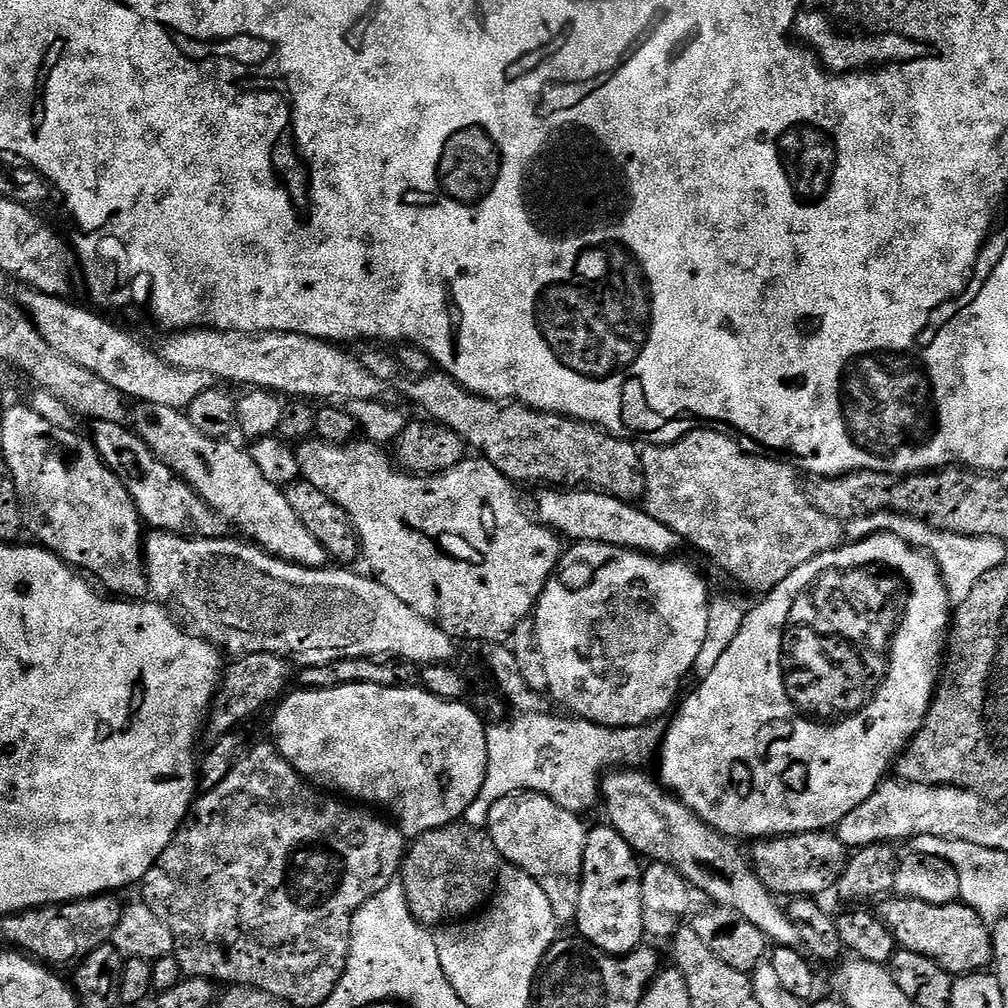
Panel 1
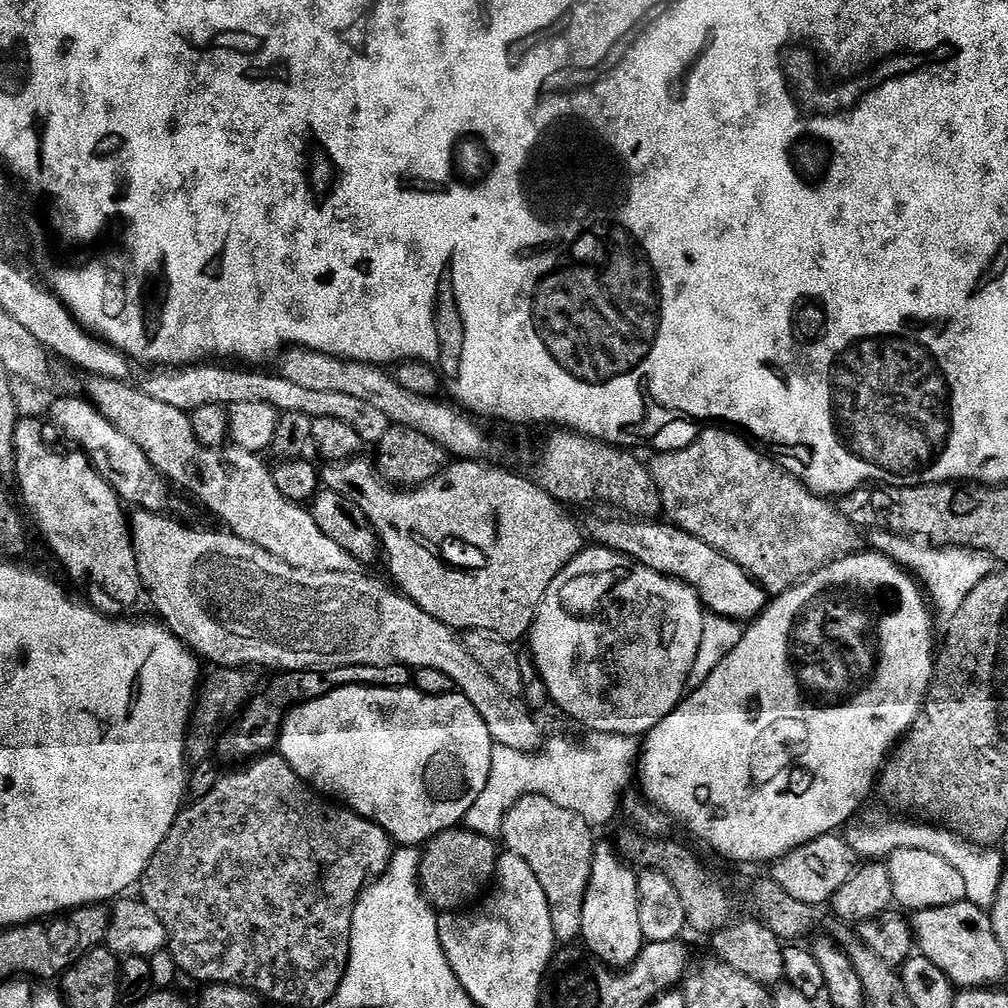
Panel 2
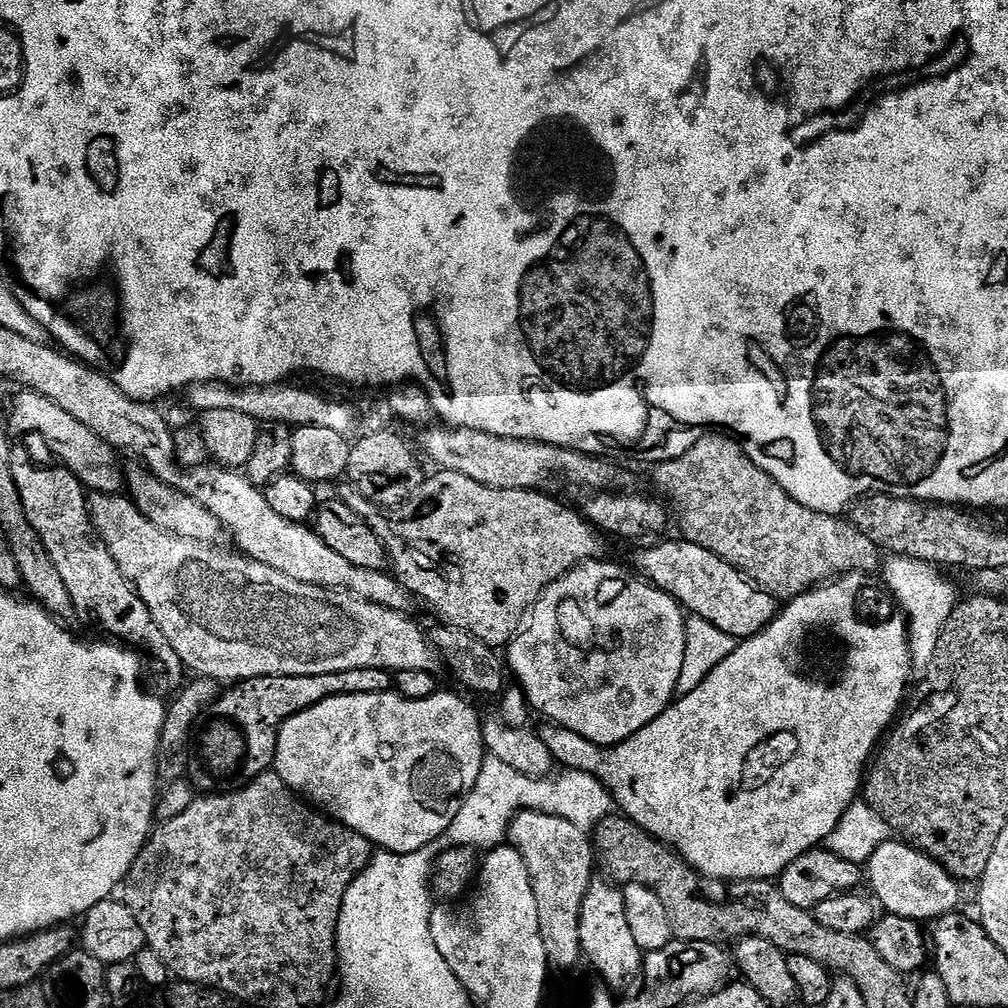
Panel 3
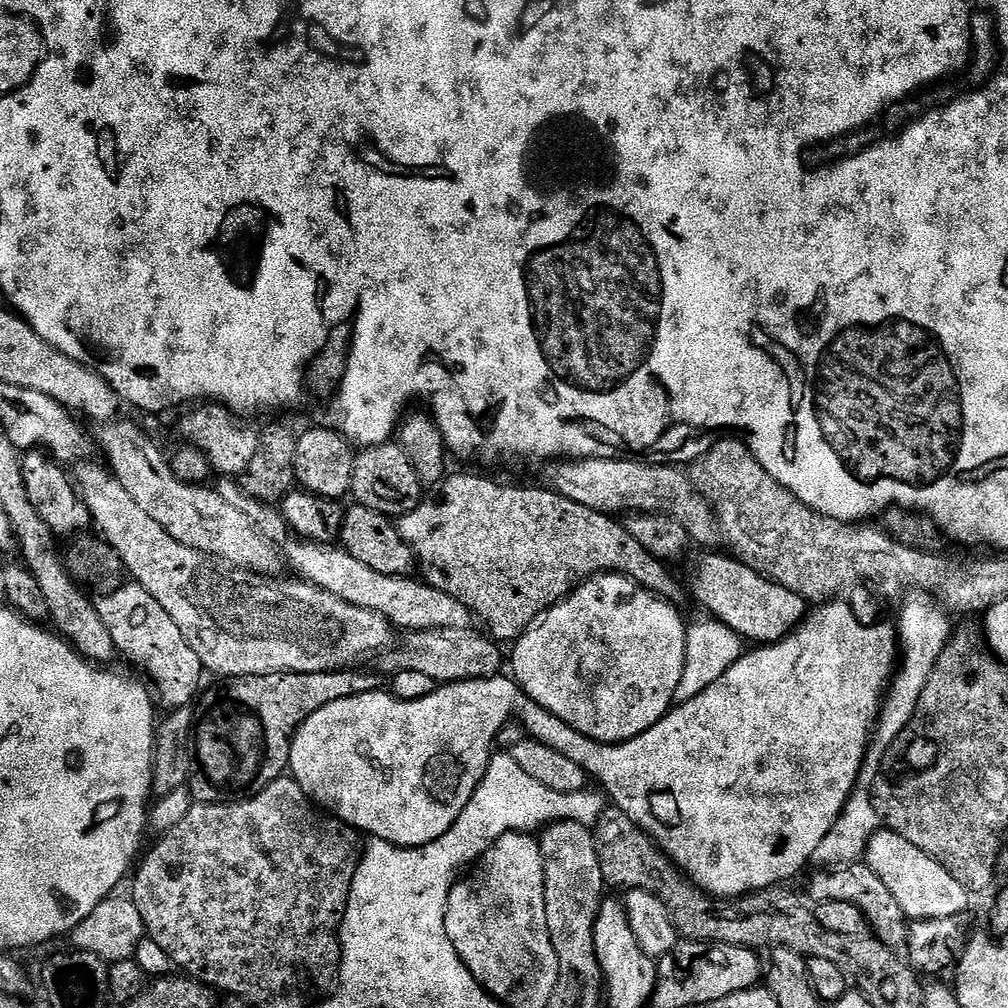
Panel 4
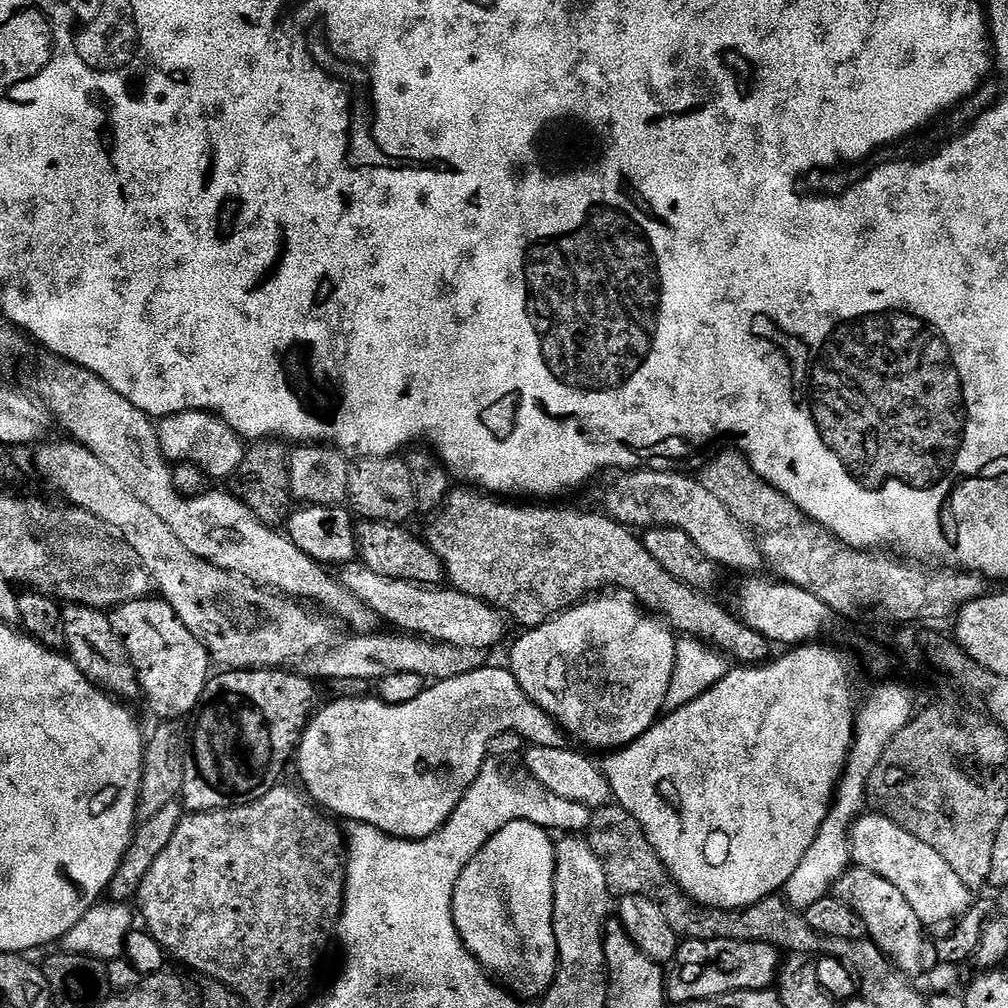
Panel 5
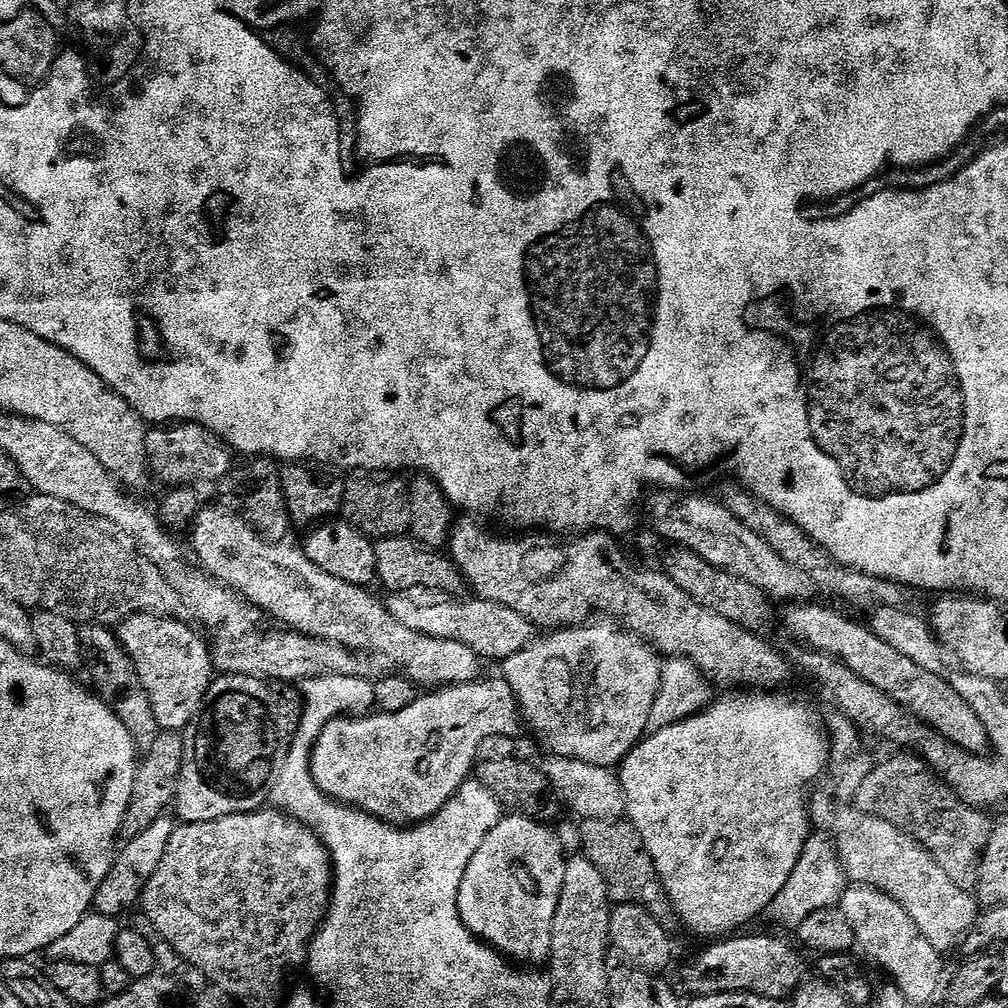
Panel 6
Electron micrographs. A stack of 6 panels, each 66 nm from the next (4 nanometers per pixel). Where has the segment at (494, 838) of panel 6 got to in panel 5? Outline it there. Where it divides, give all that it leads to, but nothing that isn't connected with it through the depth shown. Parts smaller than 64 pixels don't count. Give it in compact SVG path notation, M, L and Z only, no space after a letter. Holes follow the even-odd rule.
M515 820L502 826L460 871L452 891L452 921L460 941L485 973L501 976L503 987L525 1002L531 1002L535 996L536 999L543 997L551 988L560 959L552 925L555 845L553 837L548 836L551 835L545 829L534 826L529 820Z

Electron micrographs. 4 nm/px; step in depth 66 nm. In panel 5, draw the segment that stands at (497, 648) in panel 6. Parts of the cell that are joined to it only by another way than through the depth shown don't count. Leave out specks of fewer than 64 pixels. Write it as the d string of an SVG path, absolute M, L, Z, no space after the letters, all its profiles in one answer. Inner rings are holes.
M363 562L343 565L338 580L345 591L361 600L372 611L373 617L393 624L393 629L404 634L423 636L450 646L466 646L489 650L504 636L505 617L491 604L468 594L462 594L451 586L425 586L401 580L387 580L382 574L374 574Z

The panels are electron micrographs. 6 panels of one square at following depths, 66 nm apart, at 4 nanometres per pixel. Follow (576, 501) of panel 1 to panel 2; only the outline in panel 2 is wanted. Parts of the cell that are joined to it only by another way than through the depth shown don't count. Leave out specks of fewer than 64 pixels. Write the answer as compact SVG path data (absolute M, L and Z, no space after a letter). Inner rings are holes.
M619 518L620 520L592 520L586 524L586 532L589 537L592 536L597 545L602 548L608 548L611 552L617 552L623 556L628 556L635 560L636 563L646 566L650 570L654 570L663 576L669 576L675 580L681 580L684 584L688 584L698 594L701 604L711 615L724 616L727 619L739 622L751 622L768 607L770 603L769 593L765 592L755 580L749 576L746 570L742 570L742 566L738 566L738 562L730 562L730 558L726 558L718 550L714 550L714 546L706 546L706 542L702 542L702 538L694 538L686 530L682 530L678 525L671 522L663 522L659 519L654 520L638 520L635 518Z

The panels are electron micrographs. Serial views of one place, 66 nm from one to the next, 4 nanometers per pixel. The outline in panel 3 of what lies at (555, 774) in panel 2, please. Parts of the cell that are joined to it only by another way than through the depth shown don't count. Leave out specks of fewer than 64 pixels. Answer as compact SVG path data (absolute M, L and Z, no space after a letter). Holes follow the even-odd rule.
M489 755L480 766L480 777L477 780L475 777L474 783L469 787L466 802L462 810L458 810L458 818L454 818L452 825L438 841L441 849L499 848L509 839L512 820L522 810L561 816L585 830L594 830L608 816L613 815L612 793L604 780L588 771L564 770L566 772L557 780L537 778L519 772L514 766L493 755Z

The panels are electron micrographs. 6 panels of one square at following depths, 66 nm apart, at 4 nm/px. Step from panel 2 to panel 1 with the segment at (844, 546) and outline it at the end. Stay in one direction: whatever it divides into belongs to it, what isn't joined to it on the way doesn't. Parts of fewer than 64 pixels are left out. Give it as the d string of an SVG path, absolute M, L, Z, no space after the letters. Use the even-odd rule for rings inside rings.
M696 428L682 439L675 440L672 444L645 447L642 452L642 459L644 462L644 495L642 497L644 511L650 514L650 518L658 518L658 522L662 522L662 526L670 526L670 530L679 534L681 541L688 543L689 540L698 551L705 552L718 567L729 572L738 583L745 584L752 592L760 592L759 594L772 592L778 586L778 582L790 578L790 574L794 574L794 570L798 570L798 566L810 562L810 558L818 558L845 543L845 525L832 516L827 516L818 506L812 504L811 495L806 491L805 485L804 488L800 485L799 478L801 479L801 477L791 463L780 458L769 458L746 452L737 440L731 440L726 434L715 432L709 428Z

